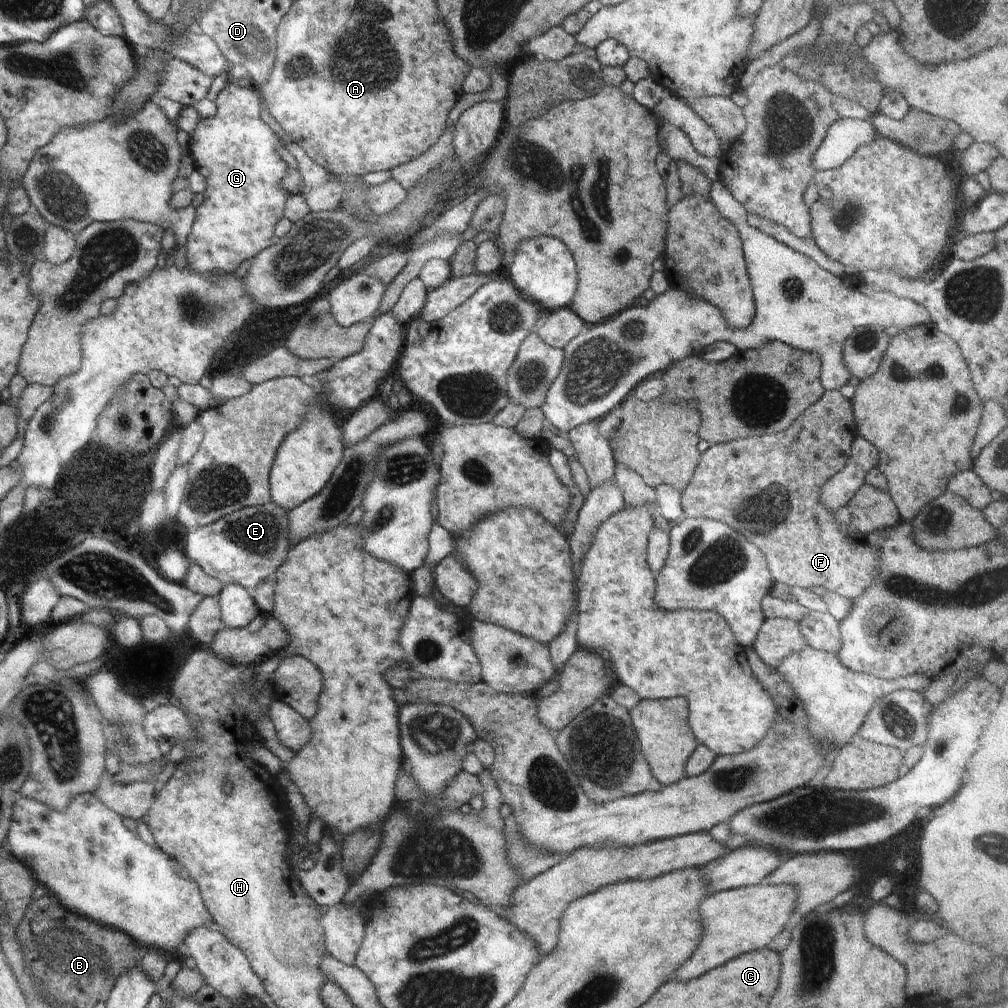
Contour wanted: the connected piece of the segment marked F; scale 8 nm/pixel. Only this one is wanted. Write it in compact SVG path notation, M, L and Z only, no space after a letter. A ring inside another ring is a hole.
M824 391L785 431L759 437L746 437L711 445L701 453L692 480L681 492L686 517L722 521L752 541L765 554L775 583L803 589L822 586L854 600L881 576L881 548L890 528L864 534L851 524L836 523L834 514L821 502L821 488L850 458L851 444L857 434L851 401L840 391Z

